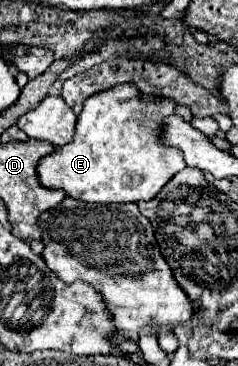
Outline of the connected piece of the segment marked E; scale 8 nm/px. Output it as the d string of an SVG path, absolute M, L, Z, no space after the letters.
M121 84L107 92L91 96L83 112L77 116L75 136L69 144L55 148L37 164L37 178L43 188L65 190L67 196L83 202L117 204L117 202L141 202L153 200L163 184L167 184L179 170L185 168L183 152L179 148L167 148L159 142L159 126L165 116L175 110L175 100L161 98L159 102L143 102L137 98L137 88L133 84Z

